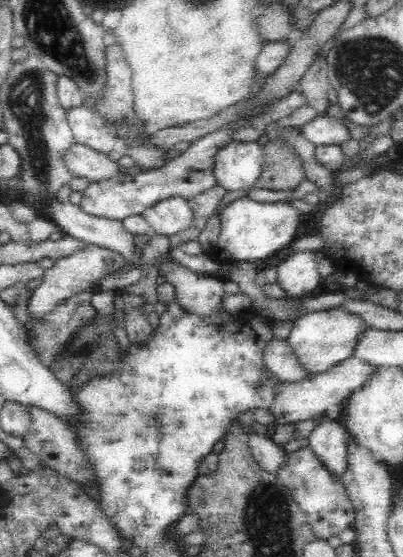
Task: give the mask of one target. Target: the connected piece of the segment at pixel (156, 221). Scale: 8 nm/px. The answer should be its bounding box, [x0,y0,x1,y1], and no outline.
[142,196,192,235]

